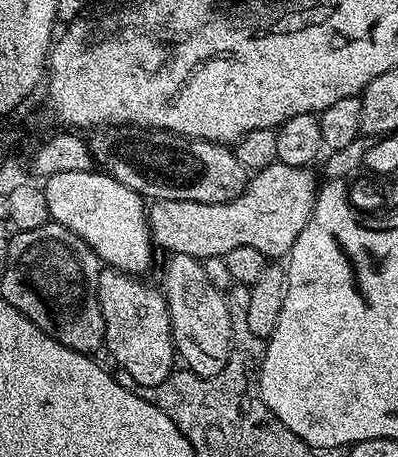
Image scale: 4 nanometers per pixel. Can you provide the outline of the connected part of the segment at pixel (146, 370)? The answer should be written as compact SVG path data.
M110 267L100 268L99 278L97 279L97 299L101 303L101 315L105 319L105 339L103 340L106 352L111 352L111 357L136 381L136 386L142 387L143 389L152 389L157 387L157 383L165 383L165 379L169 379L169 375L176 368L177 365L177 354L175 352L175 340L171 334L171 320L169 319L169 307L167 306L167 299L163 296L162 292L158 288L155 289L150 285L149 282L143 281L142 276L132 275L130 273L123 273L119 269L113 269Z

